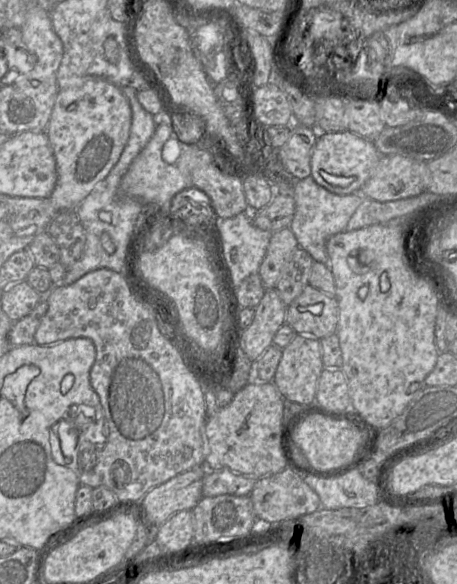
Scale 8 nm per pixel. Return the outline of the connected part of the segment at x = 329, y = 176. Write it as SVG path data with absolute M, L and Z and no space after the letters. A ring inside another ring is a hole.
M349 130L319 133L311 153L311 176L328 191L345 195L359 192L372 176L381 158L372 140L367 140Z

